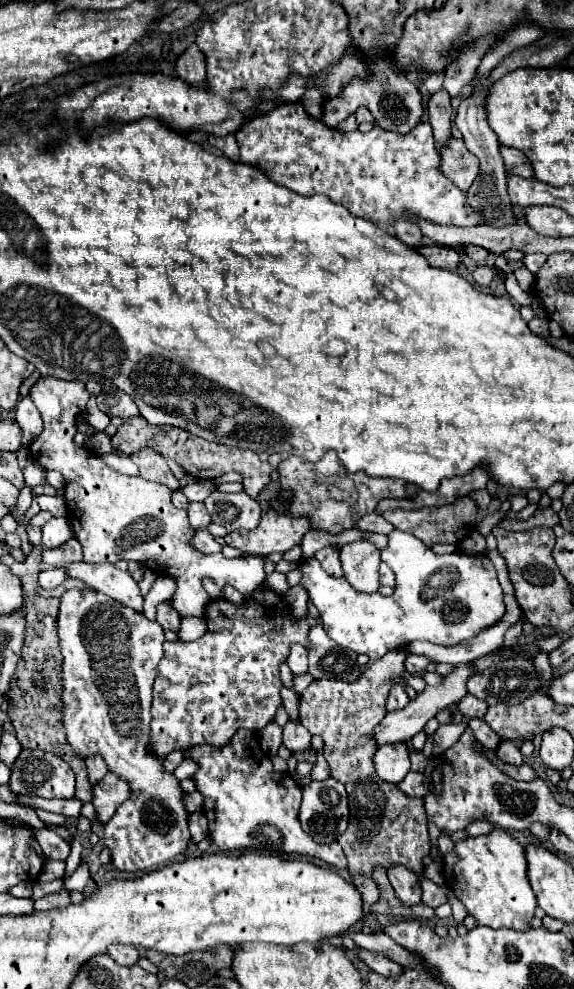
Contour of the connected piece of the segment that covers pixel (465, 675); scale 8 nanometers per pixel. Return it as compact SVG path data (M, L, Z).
M459 663L459 667L455 667L449 675L443 677L443 681L437 687L425 687L421 693L417 693L417 697L413 701L407 703L407 707L399 709L399 711L389 711L383 721L375 727L375 739L379 745L383 743L397 743L397 741L411 741L413 735L417 735L419 731L423 731L425 723L429 719L433 719L441 709L451 707L455 703L459 703L459 699L463 699L463 695L467 695L467 679L477 675L477 671L471 671L471 663Z

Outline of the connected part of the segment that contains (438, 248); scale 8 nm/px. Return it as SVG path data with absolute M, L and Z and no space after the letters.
M419 245L417 251L433 265L439 269L449 269L455 271L457 263L459 263L459 253L451 247L443 247L443 245Z

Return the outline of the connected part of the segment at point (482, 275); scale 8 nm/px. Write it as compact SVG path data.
M477 267L477 269L473 271L473 281L475 281L475 285L479 285L479 287L489 287L489 283L493 281L493 277L499 277L497 269Z

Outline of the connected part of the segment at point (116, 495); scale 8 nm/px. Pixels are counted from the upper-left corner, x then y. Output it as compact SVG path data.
M41 377L31 387L29 395L43 417L43 433L31 443L31 455L43 469L55 469L65 477L69 521L83 547L83 559L87 563L117 563L121 559L137 561L157 575L173 577L177 581L177 589L171 597L171 605L181 617L203 617L203 609L209 601L207 591L201 587L203 577L211 577L219 587L231 583L245 597L263 585L263 559L227 559L223 553L203 555L189 545L195 529L191 527L187 513L173 507L169 487L139 477L121 475L99 455L73 441L77 433L75 417L85 409L91 397L83 381Z

